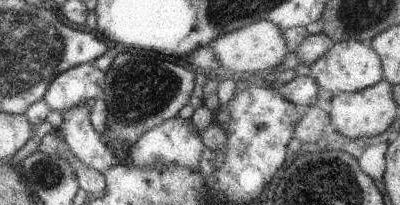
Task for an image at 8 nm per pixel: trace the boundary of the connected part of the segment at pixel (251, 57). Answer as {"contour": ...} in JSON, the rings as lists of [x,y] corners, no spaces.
{"contour":[[[260,20],[233,32],[225,33],[209,45],[214,48],[216,59],[220,60],[224,68],[231,70],[232,73],[239,72],[243,76],[266,75],[270,70],[282,64],[289,53],[283,31],[268,20]]]}

